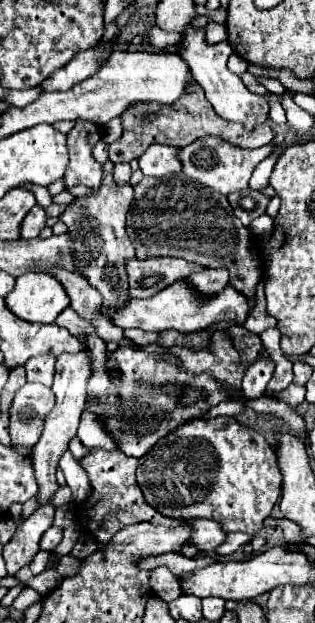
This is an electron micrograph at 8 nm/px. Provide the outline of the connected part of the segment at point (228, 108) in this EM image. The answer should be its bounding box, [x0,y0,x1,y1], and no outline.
[180,26,284,130]

